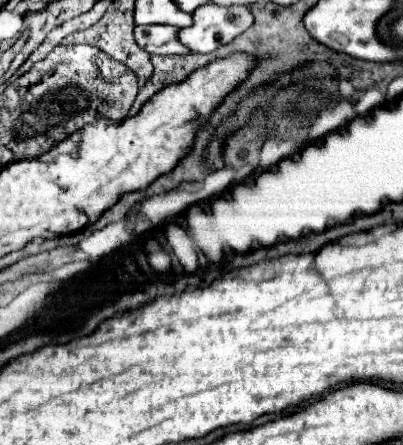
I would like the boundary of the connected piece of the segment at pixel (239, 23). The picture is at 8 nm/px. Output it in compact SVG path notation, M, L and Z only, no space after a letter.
M202 4L192 12L192 26L178 30L178 40L198 54L214 52L246 32L254 18L246 6L216 6Z

